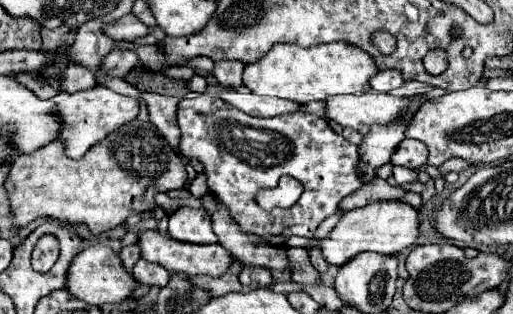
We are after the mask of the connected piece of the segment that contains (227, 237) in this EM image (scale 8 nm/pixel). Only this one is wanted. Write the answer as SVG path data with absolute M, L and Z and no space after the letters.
M207 193L207 197L203 197L201 201L203 201L203 209L211 217L213 233L219 237L219 245L223 245L233 259L237 259L243 265L291 271L285 247L275 247L263 241L261 237L243 233L239 225L231 219L229 209L217 197L211 197Z

